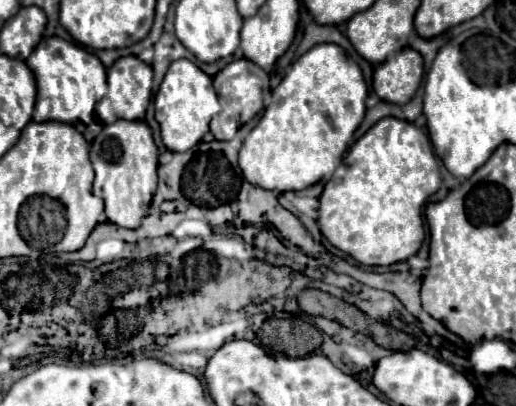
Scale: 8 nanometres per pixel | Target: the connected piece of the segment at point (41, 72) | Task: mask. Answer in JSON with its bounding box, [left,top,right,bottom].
[27,38,105,124]

